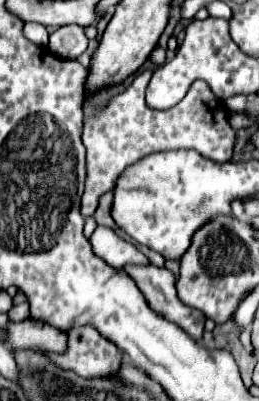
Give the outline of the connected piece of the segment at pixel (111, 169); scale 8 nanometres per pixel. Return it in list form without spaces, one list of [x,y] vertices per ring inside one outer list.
[[[149,69],[139,73],[123,95],[113,97],[101,113],[87,119],[83,125],[83,145],[87,149],[87,179],[85,193],[81,197],[83,217],[91,217],[99,205],[99,197],[113,191],[117,175],[145,155],[171,149],[193,149],[215,163],[225,163],[233,155],[235,131],[229,127],[223,103],[215,99],[207,83],[195,81],[185,99],[181,99],[175,107],[167,111],[153,111],[145,103],[145,89],[152,74]]]

